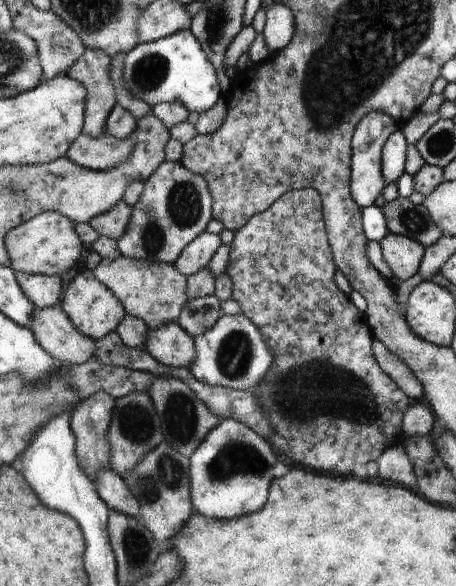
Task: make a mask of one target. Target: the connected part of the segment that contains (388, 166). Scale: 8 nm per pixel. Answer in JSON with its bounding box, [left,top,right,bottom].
[380,128,408,184]

